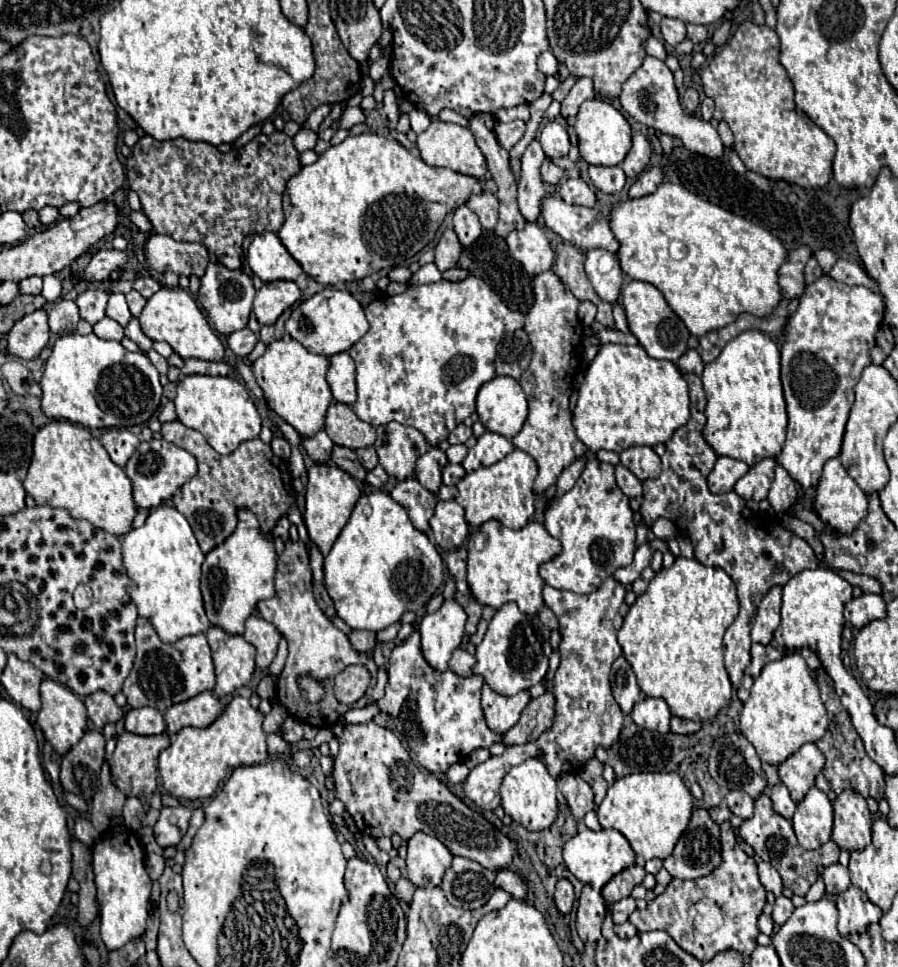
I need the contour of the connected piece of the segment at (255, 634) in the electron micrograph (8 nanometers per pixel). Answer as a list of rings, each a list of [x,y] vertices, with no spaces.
[[[254,613],[246,619],[244,639],[256,647],[256,667],[266,669],[272,663],[280,637],[280,631],[272,623],[264,621],[260,615]]]

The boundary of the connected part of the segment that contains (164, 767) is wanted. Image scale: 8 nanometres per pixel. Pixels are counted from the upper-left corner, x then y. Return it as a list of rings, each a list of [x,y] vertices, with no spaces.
[[[236,695],[222,715],[204,729],[180,729],[176,739],[158,757],[162,787],[176,799],[208,799],[220,783],[240,765],[256,765],[268,759],[266,733],[262,731],[264,715],[250,705],[246,697]]]

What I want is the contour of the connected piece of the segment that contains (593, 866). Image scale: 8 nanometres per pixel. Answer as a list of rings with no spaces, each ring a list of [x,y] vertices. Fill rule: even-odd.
[[[578,825],[578,835],[572,837],[566,845],[564,845],[564,861],[568,865],[568,869],[572,871],[572,875],[576,879],[580,879],[582,883],[590,885],[592,889],[602,889],[614,875],[618,875],[620,871],[624,871],[626,867],[630,867],[634,863],[634,851],[630,847],[630,843],[626,841],[626,837],[620,831],[614,829],[602,829],[602,831],[590,831],[586,825]]]

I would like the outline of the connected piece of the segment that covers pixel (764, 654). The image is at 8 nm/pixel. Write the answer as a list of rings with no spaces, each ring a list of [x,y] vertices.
[[[754,643],[750,649],[751,663],[746,669],[746,673],[753,678],[757,677],[763,667],[770,661],[778,661],[782,657],[780,651],[776,651],[772,645],[758,645]]]

